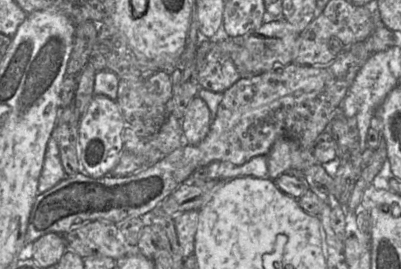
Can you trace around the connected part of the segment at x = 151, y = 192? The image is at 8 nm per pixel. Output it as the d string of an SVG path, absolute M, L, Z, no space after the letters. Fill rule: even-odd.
M365 42L357 43L352 45L348 51L340 53L331 65L303 66L291 62L284 67L274 68L252 77L241 77L223 92L223 99L211 122L210 130L200 143L186 144L152 166L129 176L106 175L93 178L77 173L73 176L66 176L52 188L38 194L29 214L25 243L32 244L47 233L64 235L72 228L90 221L120 224L127 219L146 215L158 208L198 168L215 161L242 165L254 157L267 156L275 140L280 136L295 140L303 149L312 149L318 137L325 132L328 124L340 111L358 72L372 54L365 48Z

